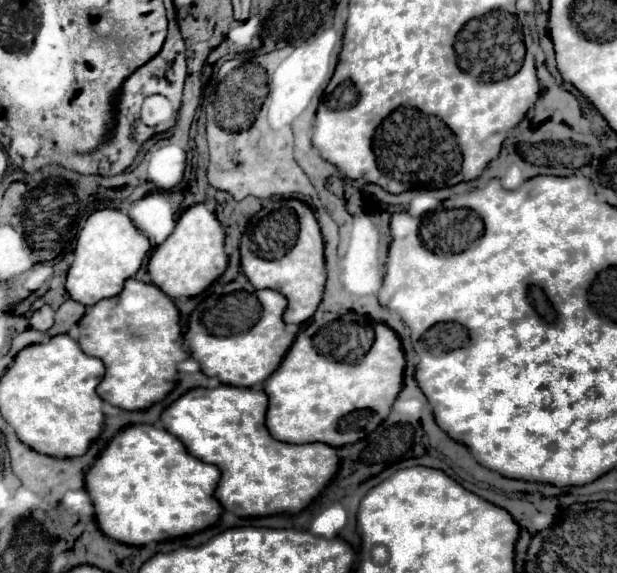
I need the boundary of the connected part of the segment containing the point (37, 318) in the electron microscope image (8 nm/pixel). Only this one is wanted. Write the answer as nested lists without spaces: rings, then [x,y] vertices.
[[[42,306],[32,314],[30,326],[38,332],[48,332],[54,326],[54,310],[50,306]]]

